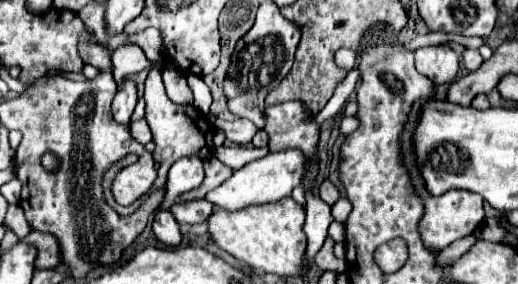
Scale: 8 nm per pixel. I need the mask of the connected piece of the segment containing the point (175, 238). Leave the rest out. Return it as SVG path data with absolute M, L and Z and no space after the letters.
M160 209L154 215L154 223L152 223L154 235L158 241L162 241L168 247L176 247L182 241L182 233L180 233L180 225L174 219L174 215L168 209Z

